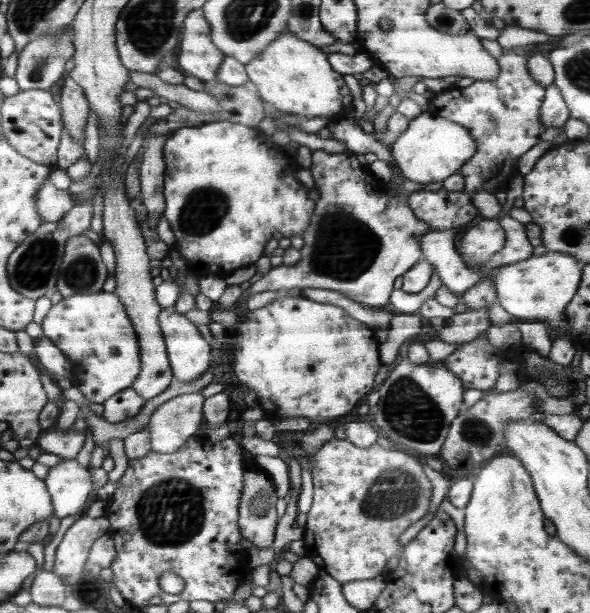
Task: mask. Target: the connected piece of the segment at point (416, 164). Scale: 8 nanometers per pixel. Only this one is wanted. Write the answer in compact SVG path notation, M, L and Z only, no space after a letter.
M428 109L418 117L410 119L408 127L393 141L392 157L396 160L401 175L416 183L432 183L444 181L446 177L455 175L460 167L476 153L476 142L466 126L443 118Z

